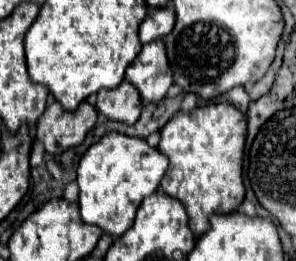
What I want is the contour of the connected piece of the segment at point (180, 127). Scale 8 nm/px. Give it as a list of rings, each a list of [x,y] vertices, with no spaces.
[[[230,103],[196,107],[190,113],[176,113],[160,131],[158,149],[170,161],[166,175],[160,181],[160,191],[168,197],[178,199],[188,213],[188,225],[194,235],[202,235],[210,227],[210,215],[214,213],[234,213],[238,205],[244,201],[244,185],[242,185],[242,153],[246,139],[246,115],[240,113]]]

